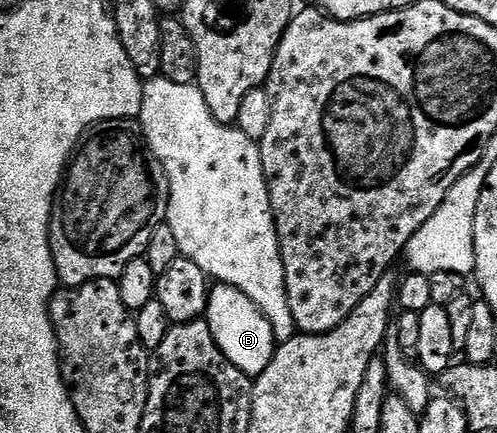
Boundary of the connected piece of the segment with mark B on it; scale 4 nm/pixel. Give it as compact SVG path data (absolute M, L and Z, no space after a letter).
M216 284L209 289L206 321L226 361L243 374L255 376L262 373L276 355L278 343L270 320L245 294L232 286Z

